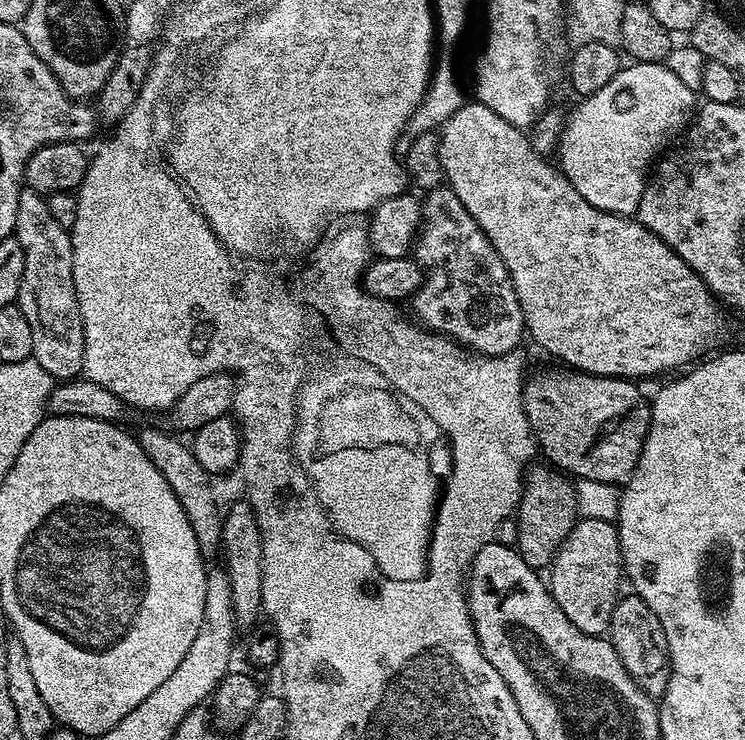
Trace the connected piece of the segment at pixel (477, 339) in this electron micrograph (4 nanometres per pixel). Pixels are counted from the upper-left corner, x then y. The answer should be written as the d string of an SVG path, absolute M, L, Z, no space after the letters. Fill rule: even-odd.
M447 186L433 188L423 197L424 219L420 221L420 235L414 245L414 259L424 269L424 281L410 301L411 315L423 327L449 336L451 340L465 347L470 352L482 356L501 356L521 347L525 339L524 315L514 294L514 286L502 258L486 238L486 234L474 222L474 218L458 202L458 194Z

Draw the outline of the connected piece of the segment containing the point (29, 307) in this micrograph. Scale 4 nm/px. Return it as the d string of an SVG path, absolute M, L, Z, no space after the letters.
M24 186L18 194L14 238L24 247L26 258L18 303L34 333L32 358L56 382L75 380L84 370L84 323L72 277L72 238L69 229L58 226L41 192Z

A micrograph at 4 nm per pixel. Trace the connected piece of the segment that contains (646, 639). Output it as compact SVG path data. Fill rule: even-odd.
M624 594L616 601L612 615L610 639L618 658L622 658L622 666L626 666L626 674L638 682L644 693L653 698L663 697L672 668L668 664L668 647L666 634L662 630L662 622L650 606L638 595Z

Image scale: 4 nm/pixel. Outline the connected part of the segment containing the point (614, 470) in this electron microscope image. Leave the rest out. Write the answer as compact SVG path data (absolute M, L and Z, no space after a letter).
M567 366L548 368L537 376L529 375L524 382L524 409L536 443L549 465L576 480L597 480L607 484L627 484L646 442L648 427L652 425L652 405L631 380L618 376L595 376L578 372Z

